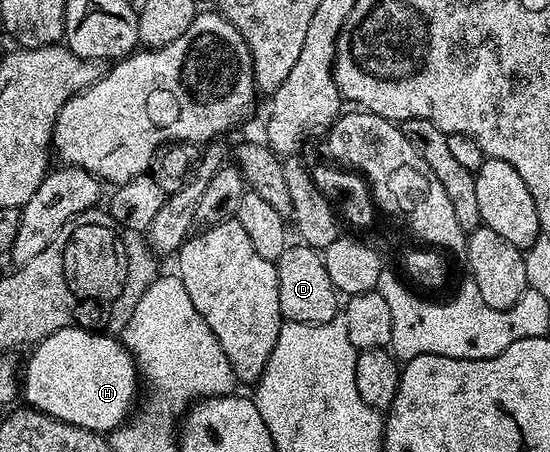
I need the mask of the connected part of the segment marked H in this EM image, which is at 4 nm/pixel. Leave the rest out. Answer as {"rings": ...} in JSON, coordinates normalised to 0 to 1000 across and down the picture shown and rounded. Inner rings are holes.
{"rings":[[[109,719],[93,737],[78,743],[73,757],[56,770],[58,788],[51,794],[51,805],[40,812],[40,883],[49,898],[64,900],[69,909],[82,909],[91,923],[120,931],[127,940],[142,940],[149,949],[164,949],[184,958],[202,958],[211,945],[216,945],[227,927],[233,925],[242,907],[240,889],[247,883],[247,847],[251,856],[251,823],[247,819],[247,799],[240,792],[240,783],[229,774],[224,757],[216,748],[205,746],[196,737],[178,732],[155,732],[145,719]]]}

